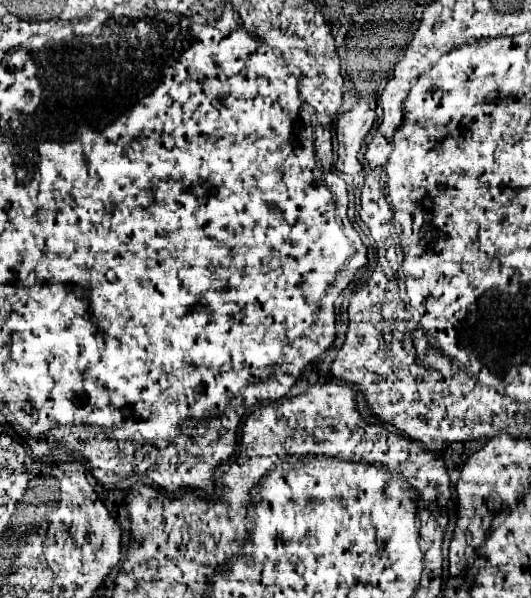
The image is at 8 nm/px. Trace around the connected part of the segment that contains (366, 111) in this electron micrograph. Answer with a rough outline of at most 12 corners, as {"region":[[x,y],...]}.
{"region":[[358,102],[338,118],[336,170],[360,174],[374,110]]}

